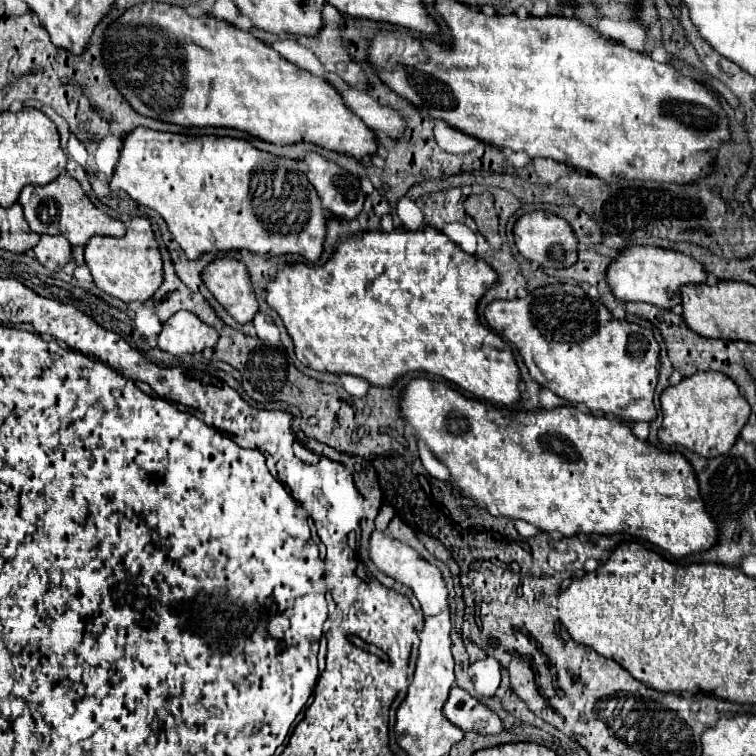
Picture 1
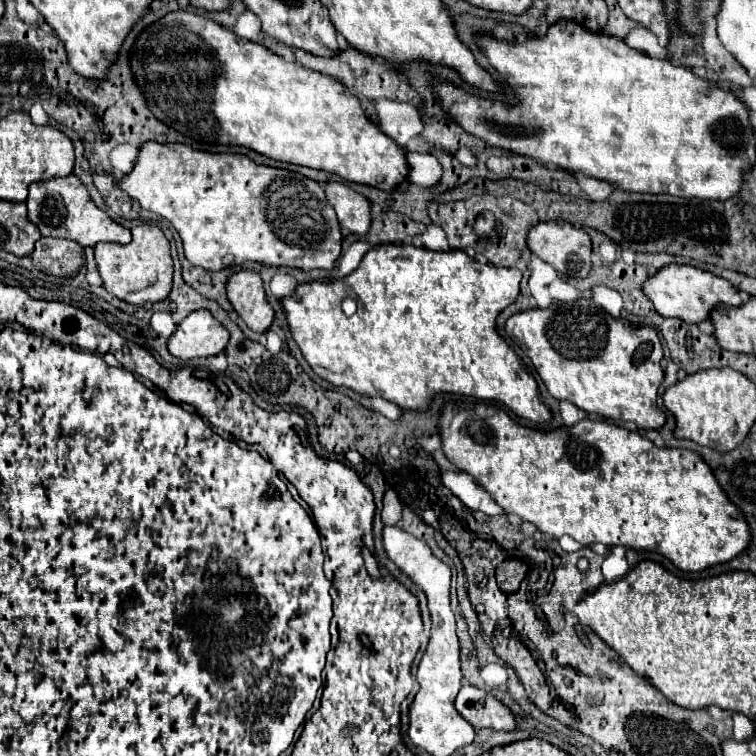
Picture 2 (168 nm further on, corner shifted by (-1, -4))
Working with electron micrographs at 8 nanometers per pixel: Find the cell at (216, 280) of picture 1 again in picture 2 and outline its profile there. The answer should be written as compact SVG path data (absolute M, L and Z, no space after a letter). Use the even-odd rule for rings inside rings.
M241 270L233 274L227 282L227 294L237 314L253 332L265 334L269 330L275 312L267 302L261 274L255 270Z

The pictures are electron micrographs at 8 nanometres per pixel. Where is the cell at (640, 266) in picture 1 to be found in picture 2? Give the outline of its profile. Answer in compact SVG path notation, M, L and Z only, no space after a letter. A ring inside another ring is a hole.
M671 264L671 266L659 270L655 276L651 276L645 282L643 290L651 298L651 302L655 304L655 310L661 316L679 318L679 320L689 322L689 324L699 324L699 322L711 320L711 312L719 304L729 306L729 308L743 304L739 290L735 290L731 286L731 282L727 282L715 274L709 274L705 270L691 268L691 266L679 266L679 264Z

